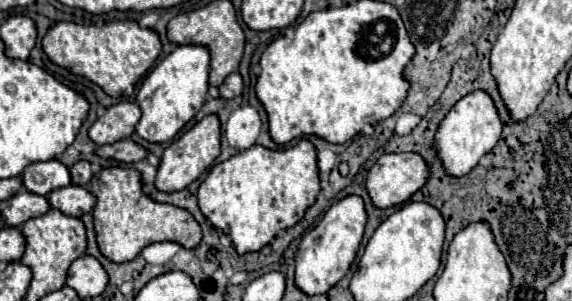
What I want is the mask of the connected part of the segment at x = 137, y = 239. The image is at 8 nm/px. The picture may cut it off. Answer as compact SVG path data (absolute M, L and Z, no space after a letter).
M103 168L99 174L91 178L89 186L91 192L97 196L97 204L93 208L97 244L103 256L107 256L109 260L129 262L137 258L141 250L153 242L171 240L189 250L201 242L201 226L195 222L193 214L171 204L155 202L151 196L143 194L141 174L135 168Z

